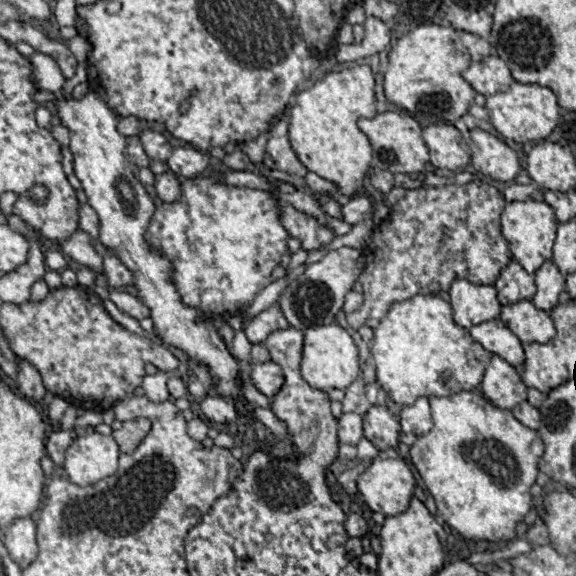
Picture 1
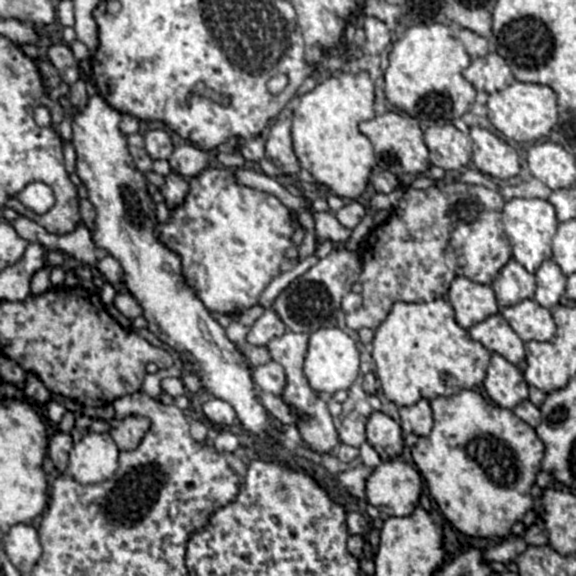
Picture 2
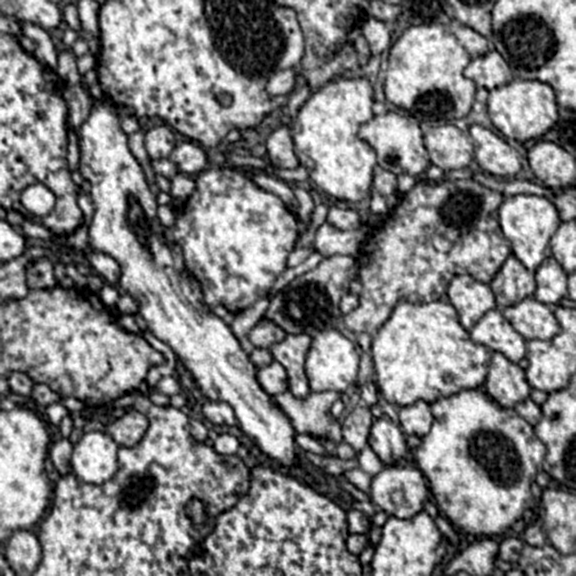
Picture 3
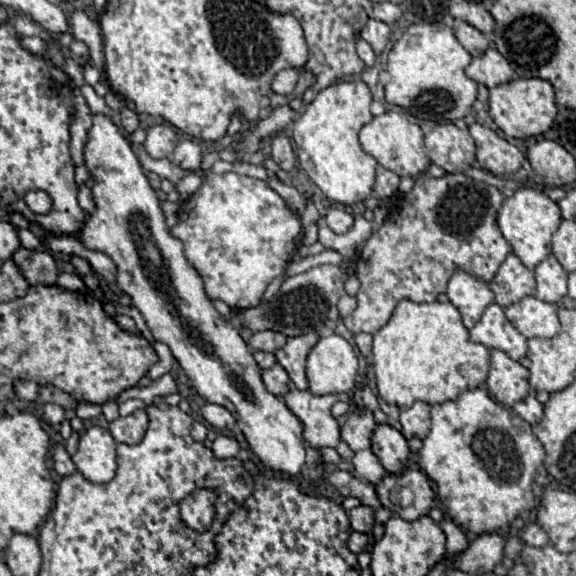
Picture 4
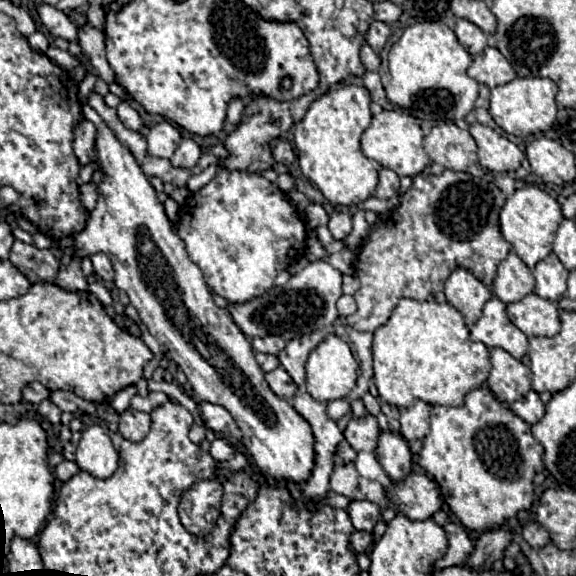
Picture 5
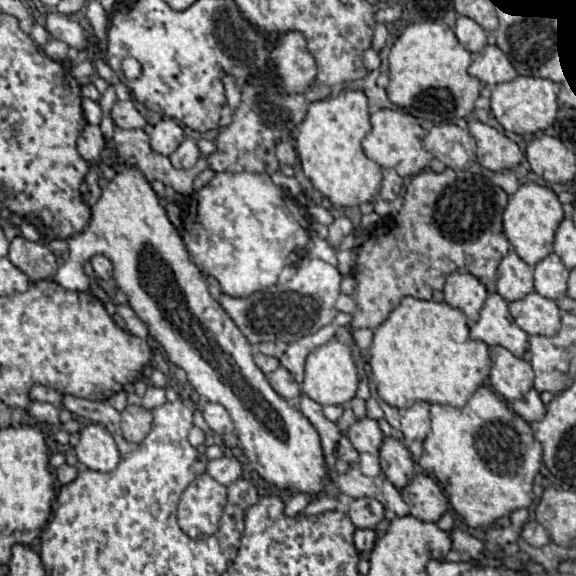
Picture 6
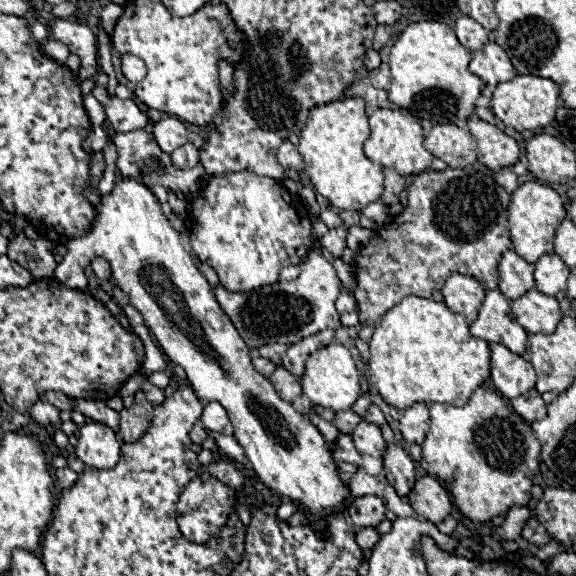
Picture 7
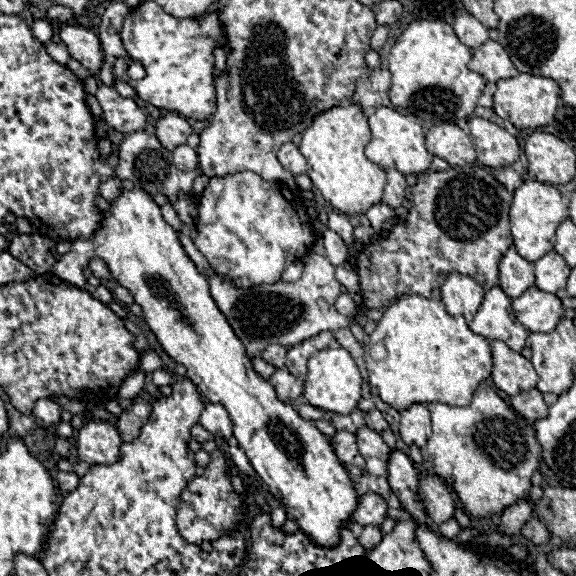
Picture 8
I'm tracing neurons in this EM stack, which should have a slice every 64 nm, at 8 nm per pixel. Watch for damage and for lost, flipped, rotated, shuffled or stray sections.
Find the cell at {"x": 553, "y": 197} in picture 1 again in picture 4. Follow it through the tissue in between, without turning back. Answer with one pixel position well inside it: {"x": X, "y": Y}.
{"x": 574, "y": 201}

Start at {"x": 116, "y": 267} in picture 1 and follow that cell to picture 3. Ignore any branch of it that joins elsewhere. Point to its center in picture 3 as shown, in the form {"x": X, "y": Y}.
{"x": 107, "y": 267}

